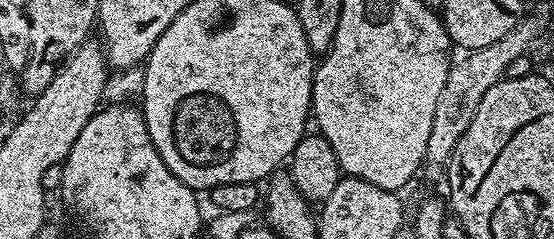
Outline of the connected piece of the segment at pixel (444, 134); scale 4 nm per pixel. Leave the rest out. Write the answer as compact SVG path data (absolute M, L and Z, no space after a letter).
M529 19L519 21L504 39L496 39L496 43L488 43L488 47L469 50L463 61L455 60L448 71L448 83L440 90L440 100L436 102L436 115L432 115L432 135L428 135L428 151L424 162L424 173L434 181L441 182L446 176L446 169L452 159L452 151L456 143L460 143L460 135L468 131L472 119L476 119L476 111L480 107L480 99L484 99L484 91L506 76L508 63L512 59L527 56L530 44L538 37L538 25Z

